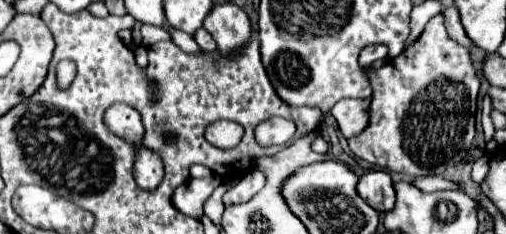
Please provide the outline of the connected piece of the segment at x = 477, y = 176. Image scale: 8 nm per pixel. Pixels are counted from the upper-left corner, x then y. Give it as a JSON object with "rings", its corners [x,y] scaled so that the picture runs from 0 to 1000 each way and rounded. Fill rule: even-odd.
{"rings":[[[949,671],[937,714],[933,714],[933,765],[941,782],[953,782],[953,765],[964,748],[964,679],[960,671]]]}

